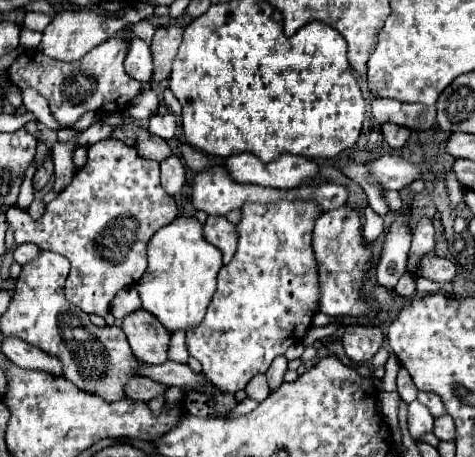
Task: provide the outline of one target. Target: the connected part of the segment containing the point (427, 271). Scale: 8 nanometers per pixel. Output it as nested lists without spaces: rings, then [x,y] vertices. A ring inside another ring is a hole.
[[[425,255],[425,259],[421,261],[421,277],[431,279],[431,281],[439,281],[439,283],[449,283],[455,277],[457,269],[449,259],[443,259],[439,255]]]

